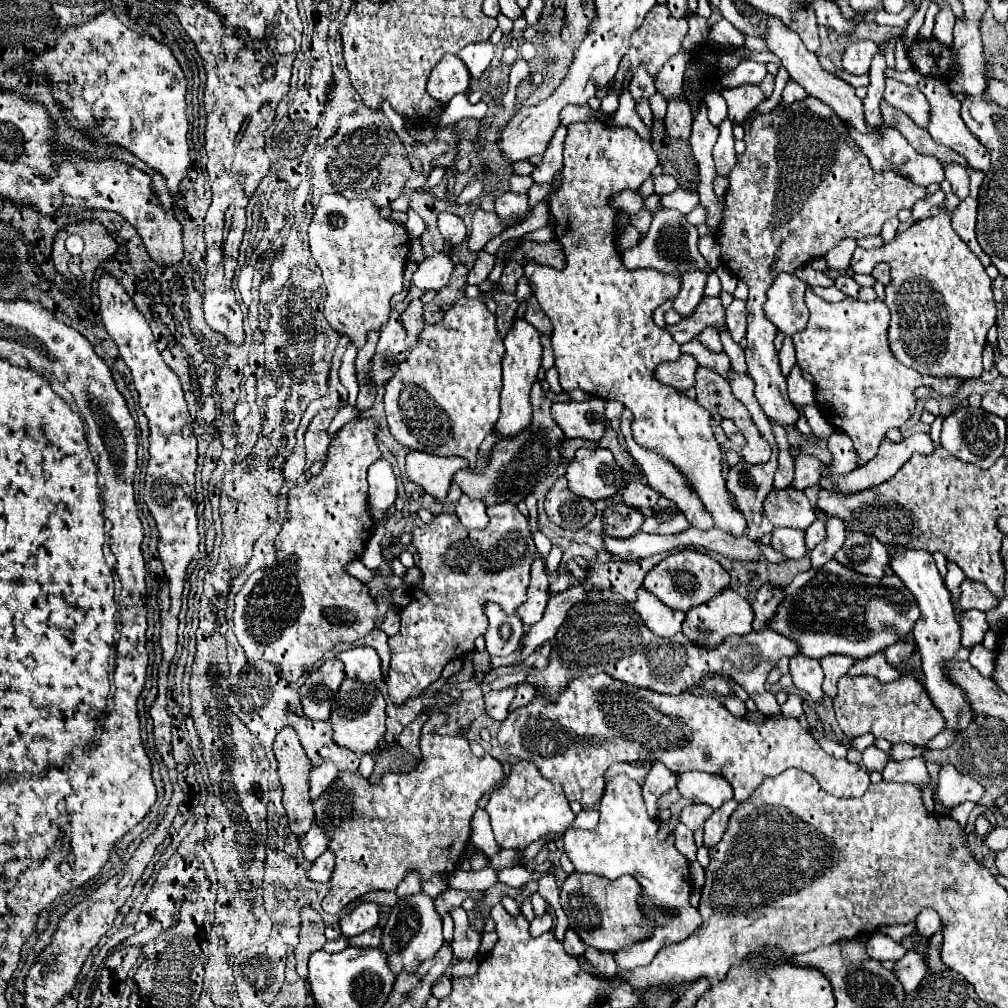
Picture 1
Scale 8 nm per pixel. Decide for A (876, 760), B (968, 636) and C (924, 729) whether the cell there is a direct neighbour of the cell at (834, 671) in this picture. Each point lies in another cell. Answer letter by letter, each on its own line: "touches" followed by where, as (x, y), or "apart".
A: apart
B: apart
C: touches (837, 684)

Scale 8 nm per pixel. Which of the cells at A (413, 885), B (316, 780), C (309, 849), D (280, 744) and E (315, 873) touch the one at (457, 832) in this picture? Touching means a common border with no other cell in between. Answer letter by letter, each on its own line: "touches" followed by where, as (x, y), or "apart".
A: touches (406, 875)
B: touches (325, 788)
C: touches (324, 833)
D: touches (312, 811)
E: touches (333, 864)

